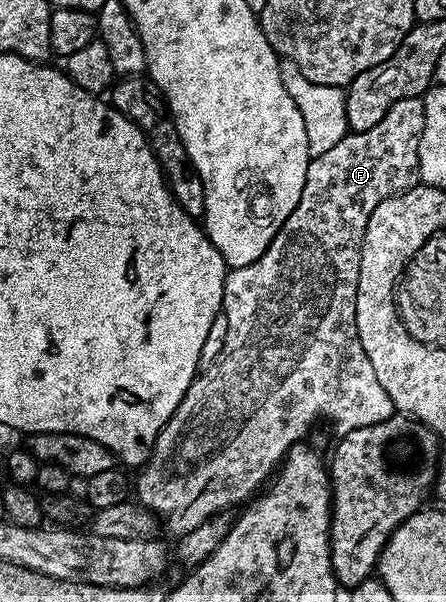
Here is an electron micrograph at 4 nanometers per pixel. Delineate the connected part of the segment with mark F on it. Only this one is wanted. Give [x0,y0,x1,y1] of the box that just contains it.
[135,97,425,535]

